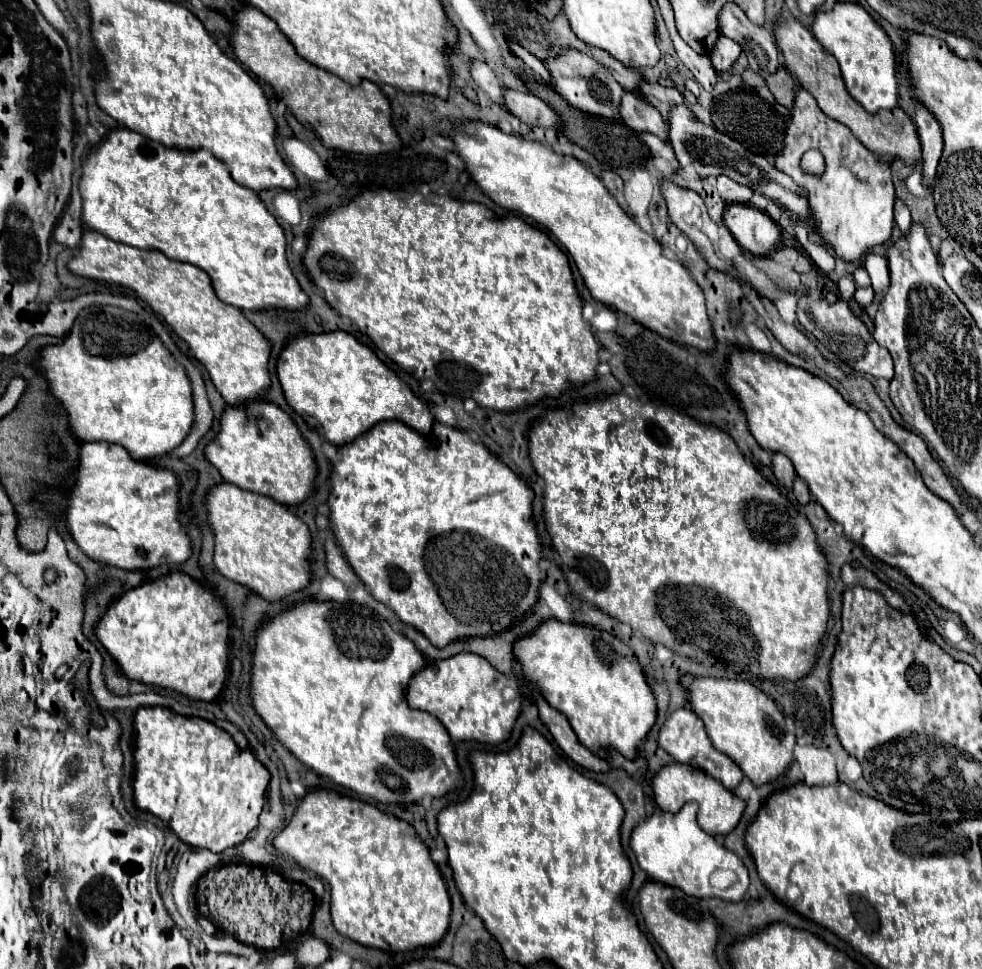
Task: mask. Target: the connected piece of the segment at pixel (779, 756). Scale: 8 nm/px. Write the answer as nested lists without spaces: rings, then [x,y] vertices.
[[[682,675],[682,689],[688,693],[692,711],[704,721],[712,745],[740,765],[754,785],[764,785],[784,773],[792,761],[796,739],[786,731],[784,715],[776,703],[748,681]]]

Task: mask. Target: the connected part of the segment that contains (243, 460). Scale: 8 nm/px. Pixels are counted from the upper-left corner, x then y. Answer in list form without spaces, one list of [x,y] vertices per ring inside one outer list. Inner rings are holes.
[[[248,399],[240,405],[226,405],[220,417],[220,431],[206,445],[204,455],[226,483],[266,495],[282,505],[298,505],[312,491],[316,475],[312,451],[292,419],[270,401]]]

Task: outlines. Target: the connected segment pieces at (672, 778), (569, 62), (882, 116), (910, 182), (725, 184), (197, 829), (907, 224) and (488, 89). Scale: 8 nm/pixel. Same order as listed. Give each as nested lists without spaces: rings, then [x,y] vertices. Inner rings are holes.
[[[670,763],[664,769],[660,769],[652,777],[650,787],[652,787],[652,799],[662,811],[676,813],[684,807],[684,803],[696,801],[698,803],[696,821],[700,829],[704,829],[708,835],[728,835],[738,825],[740,815],[744,811],[744,801],[738,799],[732,791],[724,789],[714,777],[702,773],[700,769],[682,765],[682,763]]]
[[[562,49],[562,53],[544,59],[546,69],[552,77],[552,87],[572,105],[582,111],[588,111],[592,115],[602,115],[608,119],[618,117],[618,105],[624,89],[620,89],[620,83],[608,73],[608,69],[600,67],[592,57],[580,53],[578,49]]]
[[[778,15],[774,21],[774,39],[784,57],[784,67],[796,77],[798,85],[818,101],[820,109],[828,117],[850,127],[852,133],[860,139],[860,143],[866,145],[866,149],[870,149],[872,153],[876,153],[880,157],[900,157],[908,165],[918,163],[922,159],[916,125],[910,121],[910,117],[900,107],[896,107],[892,111],[878,111],[876,115],[866,113],[864,107],[858,105],[848,95],[836,59],[828,51],[824,51],[822,45],[816,43],[816,39],[808,31],[808,27],[804,27],[790,15]]]
[[[916,167],[916,169],[906,177],[904,185],[906,185],[906,189],[908,189],[912,195],[916,195],[916,197],[924,197],[924,195],[930,195],[930,193],[932,193],[932,189],[924,189],[924,185],[922,185],[922,171],[920,171],[920,167]]]
[[[726,175],[718,177],[718,193],[720,197],[724,197],[724,201],[750,201],[752,197],[752,189],[732,181]]]
[[[146,707],[146,709],[138,709],[136,717],[134,717],[134,723],[132,723],[132,729],[136,733],[136,749],[134,749],[134,805],[140,809],[140,811],[148,811],[152,813],[154,817],[162,819],[164,823],[170,825],[170,829],[184,841],[188,843],[190,847],[196,847],[196,849],[208,849],[212,853],[222,853],[224,849],[228,847],[236,847],[240,845],[246,835],[256,829],[258,825],[258,815],[264,807],[264,793],[266,793],[266,787],[268,787],[268,781],[270,781],[270,773],[262,767],[260,761],[256,761],[256,757],[252,755],[252,751],[240,751],[236,747],[236,743],[230,739],[230,735],[226,731],[222,731],[220,727],[216,727],[214,723],[208,723],[204,719],[198,719],[198,717],[182,717],[174,711],[168,711],[164,707]]]
[[[896,197],[894,203],[894,218],[899,229],[902,231],[903,234],[906,234],[910,230],[912,218],[910,210],[905,205],[905,203],[901,201],[901,199]]]
[[[470,59],[468,69],[470,69],[470,75],[476,81],[476,85],[484,93],[488,93],[492,101],[502,105],[502,85],[500,85],[498,77],[494,75],[494,71],[484,61],[478,61],[478,59]]]

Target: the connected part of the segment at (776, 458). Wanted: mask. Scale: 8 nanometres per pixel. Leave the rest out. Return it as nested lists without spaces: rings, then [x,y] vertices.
[[[772,455],[772,463],[774,463],[774,475],[776,475],[776,479],[788,491],[792,491],[794,489],[794,477],[796,477],[796,471],[794,471],[792,463],[786,457],[782,457],[782,455]]]

